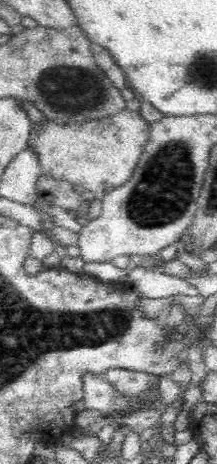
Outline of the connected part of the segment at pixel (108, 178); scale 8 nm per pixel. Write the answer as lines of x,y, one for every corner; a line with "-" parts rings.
127,108
116,115
76,125
55,123
44,118
40,127
33,126
29,147
38,154
42,174
82,185
92,191
96,199
102,200
107,193
132,177
148,145
150,127
152,125
139,112

